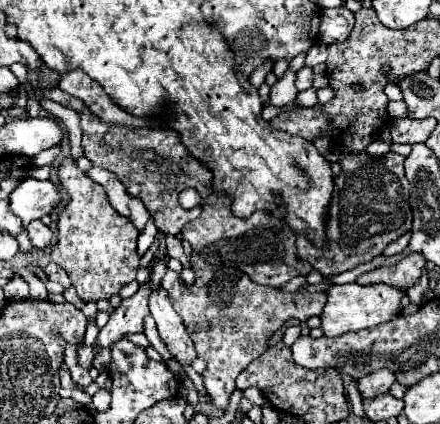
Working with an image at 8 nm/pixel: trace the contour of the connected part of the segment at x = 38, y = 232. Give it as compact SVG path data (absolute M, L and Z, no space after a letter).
M40 219L30 221L30 225L28 225L26 229L28 229L28 235L30 235L30 241L32 241L36 247L48 247L48 245L50 245L50 241L52 241L52 231L50 231L50 227L46 227Z

